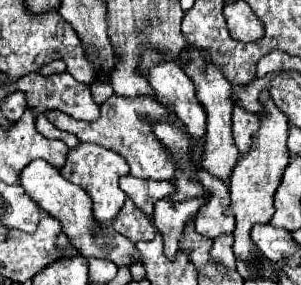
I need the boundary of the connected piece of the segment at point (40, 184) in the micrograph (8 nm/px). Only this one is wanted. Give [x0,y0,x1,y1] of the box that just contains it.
[19,159,141,267]

